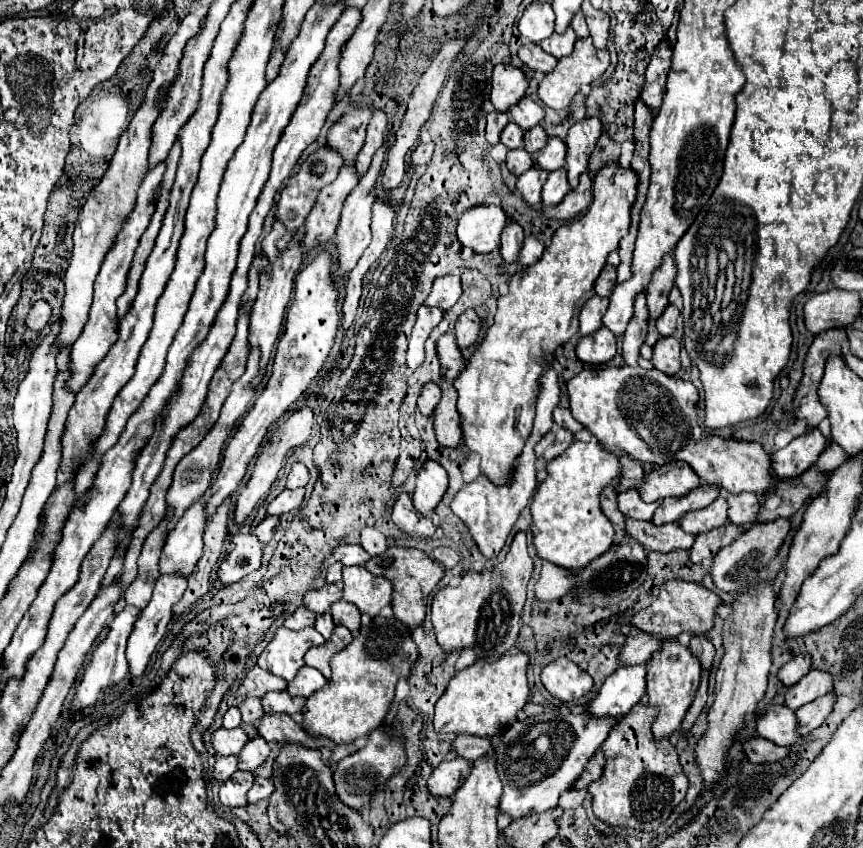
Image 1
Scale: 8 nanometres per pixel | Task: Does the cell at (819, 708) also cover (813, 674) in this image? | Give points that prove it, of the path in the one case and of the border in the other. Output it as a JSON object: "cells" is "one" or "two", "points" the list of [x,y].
{"cells":"two","points":[[795,712],[802,705],[832,692]]}

